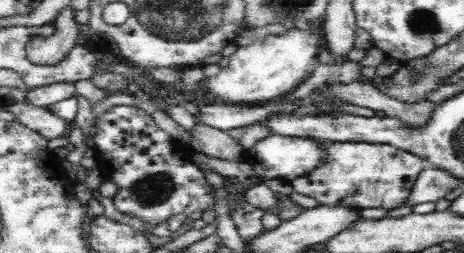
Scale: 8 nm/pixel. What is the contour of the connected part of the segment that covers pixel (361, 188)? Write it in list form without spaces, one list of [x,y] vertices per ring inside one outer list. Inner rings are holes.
[[[330,142],[325,143],[324,164],[321,168],[289,183],[297,194],[315,198],[319,205],[352,206],[359,209],[381,207],[389,211],[402,206],[411,196],[414,182],[423,170],[422,163],[419,156],[388,143]]]

